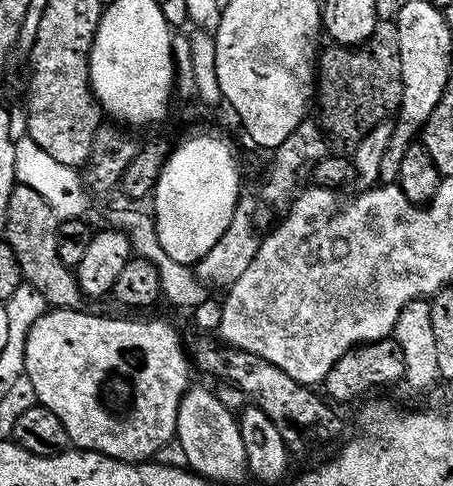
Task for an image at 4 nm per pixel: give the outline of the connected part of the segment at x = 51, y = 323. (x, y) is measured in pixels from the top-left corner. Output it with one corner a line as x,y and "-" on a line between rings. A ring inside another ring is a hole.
48,309
37,324
29,332
29,340
25,348
25,375
33,382
39,397
38,405
44,406
61,424
65,424
65,432
69,432
72,447
78,448
83,452
93,454
104,454
113,460
130,462
132,464
146,464
152,460
158,459
161,448
165,444
176,441
177,438
177,416
183,403
183,398
193,385
191,379
191,370
193,371
193,362
183,351
183,342
179,339
179,334
167,322
126,322
123,318
98,318
95,314
83,314
82,309
78,310
56,310

